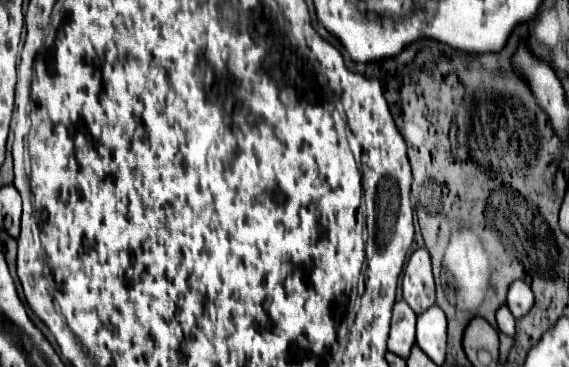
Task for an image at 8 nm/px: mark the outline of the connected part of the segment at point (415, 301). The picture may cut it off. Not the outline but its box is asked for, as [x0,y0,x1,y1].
[402,247,434,315]

